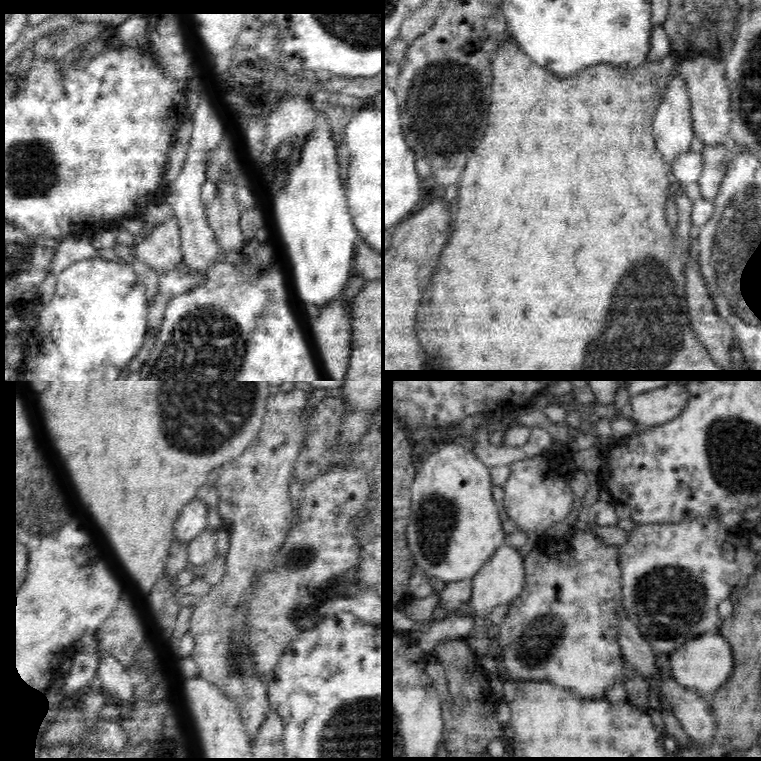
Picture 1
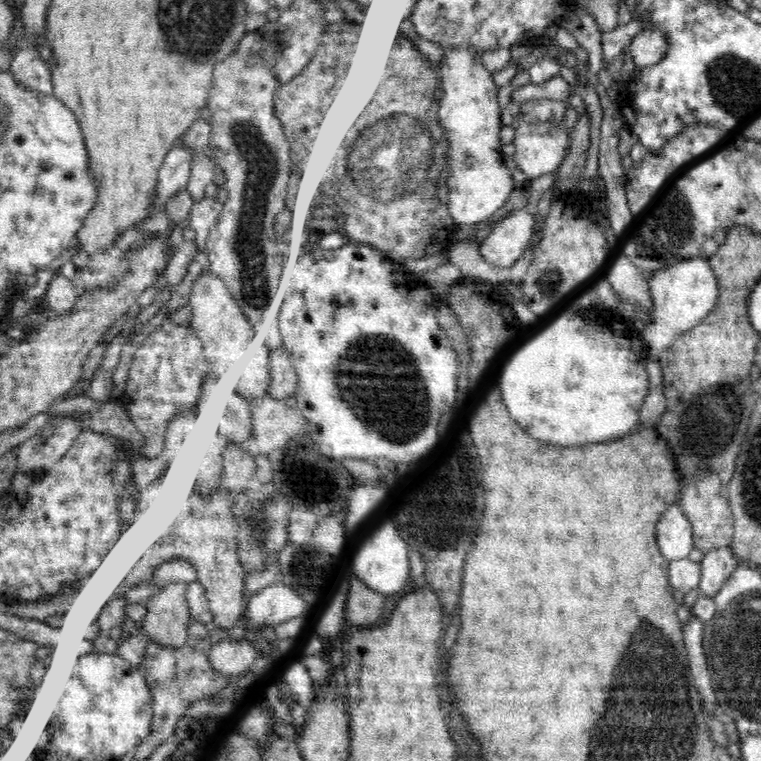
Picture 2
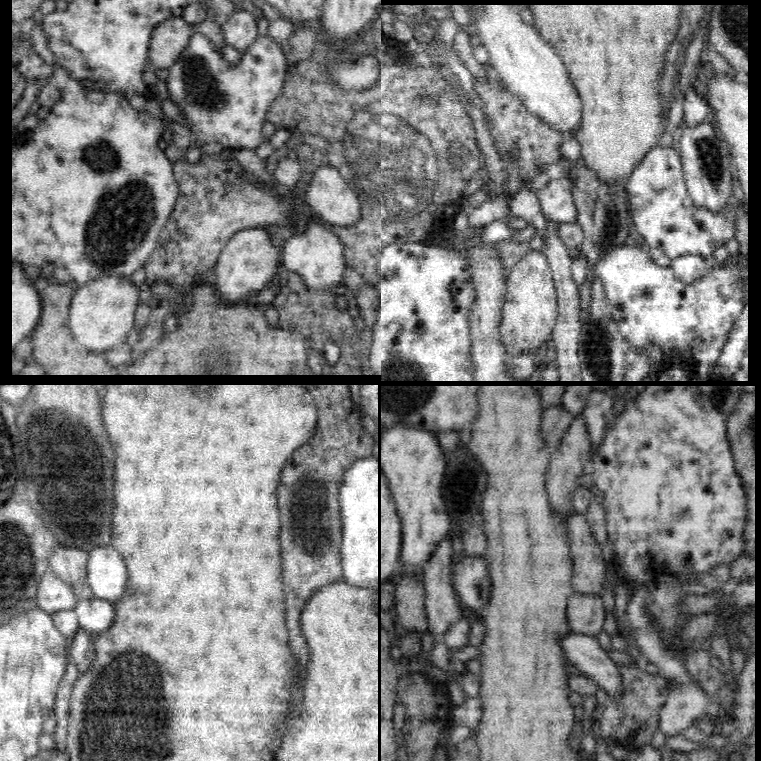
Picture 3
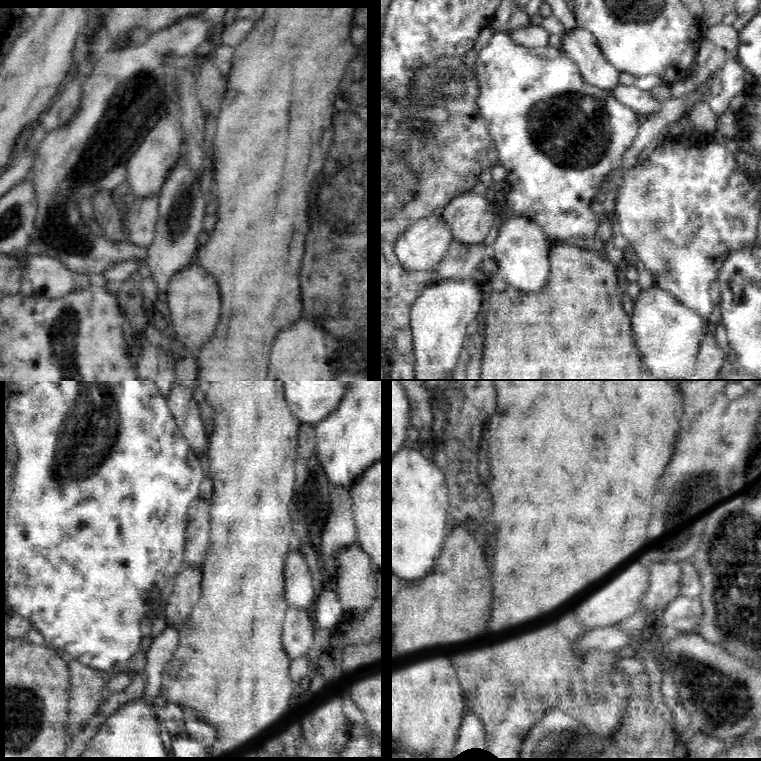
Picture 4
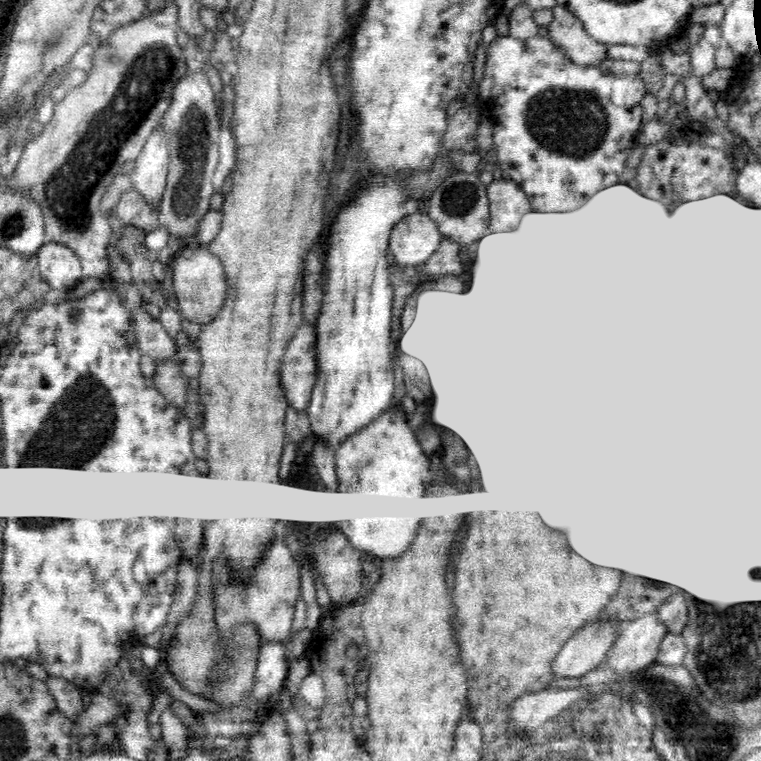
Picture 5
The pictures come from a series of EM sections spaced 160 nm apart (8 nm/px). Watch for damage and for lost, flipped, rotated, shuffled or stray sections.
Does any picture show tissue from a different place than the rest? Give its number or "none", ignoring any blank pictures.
none

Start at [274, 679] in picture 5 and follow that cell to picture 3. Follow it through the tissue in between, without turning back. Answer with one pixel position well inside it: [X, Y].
[471, 581]

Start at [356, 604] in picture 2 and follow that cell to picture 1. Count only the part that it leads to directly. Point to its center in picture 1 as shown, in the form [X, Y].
[370, 264]

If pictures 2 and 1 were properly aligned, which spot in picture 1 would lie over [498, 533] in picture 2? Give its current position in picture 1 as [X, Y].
[502, 152]

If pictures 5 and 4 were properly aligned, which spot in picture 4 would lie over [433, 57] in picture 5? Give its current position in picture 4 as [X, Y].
[436, 69]

